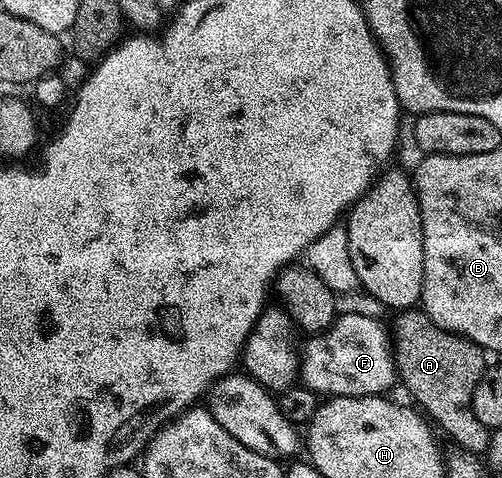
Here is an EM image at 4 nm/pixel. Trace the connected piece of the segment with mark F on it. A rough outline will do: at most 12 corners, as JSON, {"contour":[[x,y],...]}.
{"contour":[[345,313],[301,352],[318,394],[381,396],[397,384],[389,332]]}

